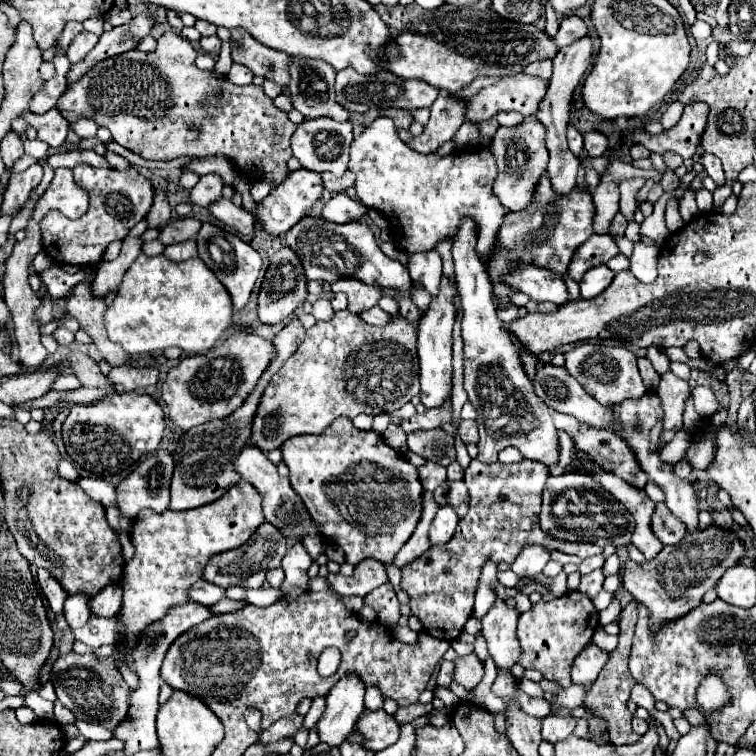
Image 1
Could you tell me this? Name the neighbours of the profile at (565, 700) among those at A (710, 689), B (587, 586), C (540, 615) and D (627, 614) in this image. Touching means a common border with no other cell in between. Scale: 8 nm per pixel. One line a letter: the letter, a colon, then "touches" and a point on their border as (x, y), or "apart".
A: apart
B: apart
C: touches (557, 683)
D: touches (584, 696)

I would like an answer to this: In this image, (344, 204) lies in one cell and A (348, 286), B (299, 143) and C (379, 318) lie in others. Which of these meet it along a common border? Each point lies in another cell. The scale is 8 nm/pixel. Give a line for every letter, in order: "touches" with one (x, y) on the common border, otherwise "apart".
A: apart
B: apart
C: apart

